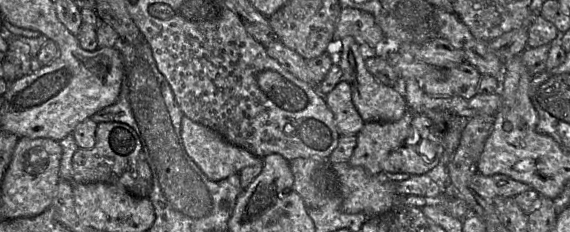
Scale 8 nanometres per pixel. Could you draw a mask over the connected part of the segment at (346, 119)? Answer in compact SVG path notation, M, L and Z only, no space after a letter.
M345 80L324 96L327 106L334 115L335 125L340 135L357 135L364 121L352 102L351 86Z

